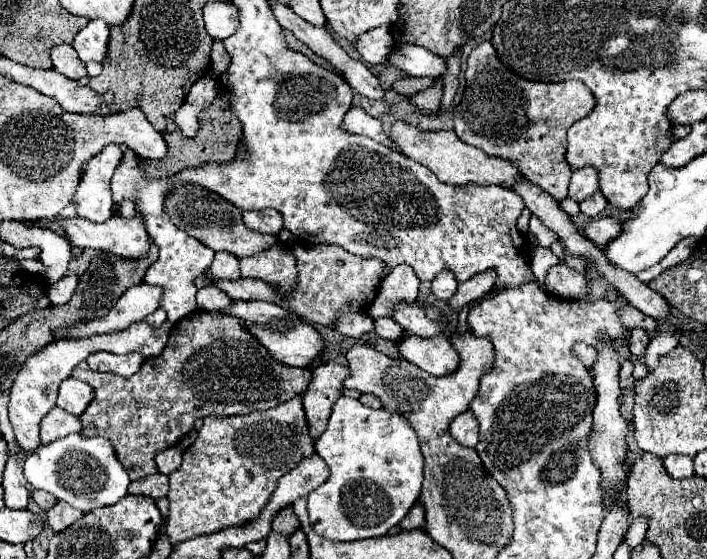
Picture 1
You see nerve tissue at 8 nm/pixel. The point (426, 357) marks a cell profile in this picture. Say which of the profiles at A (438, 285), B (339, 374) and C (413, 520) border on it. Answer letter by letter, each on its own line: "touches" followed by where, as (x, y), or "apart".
A: apart
B: apart
C: apart

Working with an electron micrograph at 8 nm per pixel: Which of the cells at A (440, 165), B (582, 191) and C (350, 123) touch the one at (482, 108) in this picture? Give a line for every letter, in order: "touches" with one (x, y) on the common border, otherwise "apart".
A: touches (488, 153)
B: touches (569, 183)
C: apart

